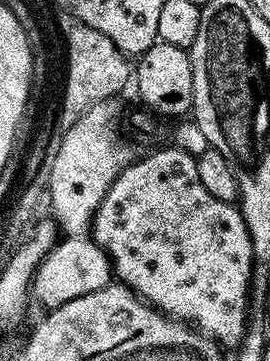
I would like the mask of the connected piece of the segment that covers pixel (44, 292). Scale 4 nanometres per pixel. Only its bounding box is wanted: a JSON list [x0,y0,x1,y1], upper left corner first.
[31,236,112,310]

